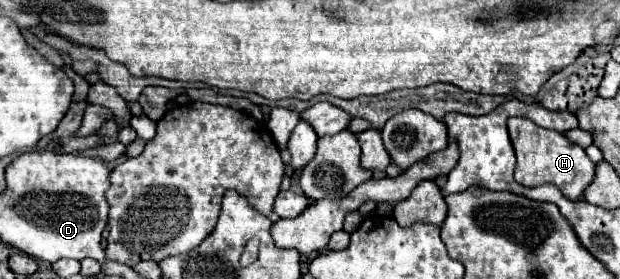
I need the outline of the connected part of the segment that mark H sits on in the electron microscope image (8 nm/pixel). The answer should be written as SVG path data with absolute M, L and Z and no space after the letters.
M510 117L508 119L508 133L516 151L516 171L514 179L526 187L538 187L544 183L556 185L570 201L578 201L586 187L592 183L596 165L588 159L586 151L576 143L570 143L564 133L538 127L526 117Z

